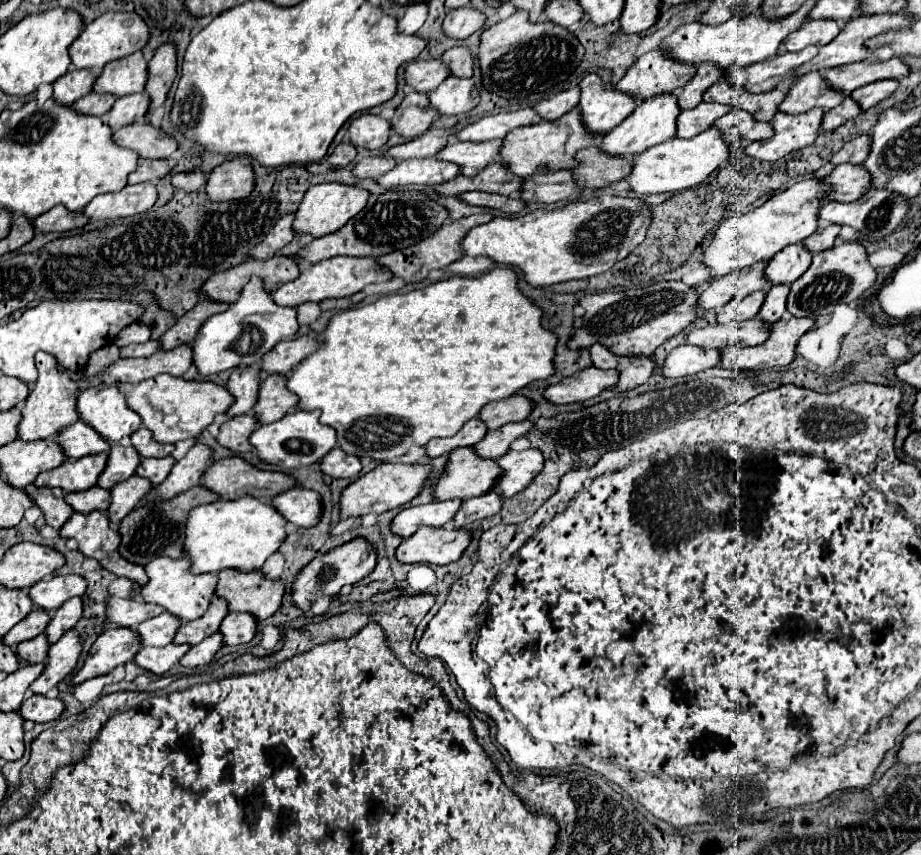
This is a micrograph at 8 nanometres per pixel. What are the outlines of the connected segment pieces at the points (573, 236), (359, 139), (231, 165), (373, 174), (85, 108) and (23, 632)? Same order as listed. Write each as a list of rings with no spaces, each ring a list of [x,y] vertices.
[[[601,194],[587,202],[571,202],[563,210],[535,210],[521,218],[493,218],[467,232],[461,248],[467,256],[487,256],[523,274],[529,286],[545,288],[557,282],[589,278],[607,272],[645,240],[649,210],[639,198]]]
[[[361,114],[351,122],[349,134],[357,148],[379,150],[391,136],[391,124],[377,114]]]
[[[247,156],[231,158],[217,166],[207,180],[207,196],[215,202],[239,200],[251,194],[255,186],[255,174]]]
[[[371,156],[371,158],[361,158],[355,168],[353,174],[357,178],[377,178],[385,172],[389,172],[391,168],[395,168],[395,160],[393,158],[379,158],[379,156]]]
[[[89,92],[87,96],[79,98],[73,106],[77,112],[83,112],[83,114],[91,114],[91,116],[103,116],[107,114],[113,104],[115,104],[115,96],[113,94],[97,94],[97,92]]]
[[[33,608],[31,614],[27,614],[27,618],[23,618],[19,624],[15,624],[5,636],[3,636],[3,644],[9,646],[17,646],[19,642],[31,640],[35,636],[39,636],[49,624],[49,614],[41,608]]]

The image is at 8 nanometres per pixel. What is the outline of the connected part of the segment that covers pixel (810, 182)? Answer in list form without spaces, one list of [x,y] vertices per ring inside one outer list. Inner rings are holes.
[[[807,178],[771,196],[763,206],[723,220],[701,258],[701,262],[709,268],[711,280],[739,272],[757,262],[769,262],[785,246],[799,244],[811,236],[817,228],[817,212],[823,202],[823,190],[825,186],[817,178]]]

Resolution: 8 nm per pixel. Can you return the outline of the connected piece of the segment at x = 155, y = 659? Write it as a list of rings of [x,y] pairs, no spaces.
[[[167,644],[167,646],[161,646],[161,648],[141,648],[137,654],[135,654],[135,664],[145,670],[145,672],[151,672],[151,674],[165,674],[171,666],[175,666],[183,654],[189,650],[191,646],[187,644],[181,644],[181,646],[175,646],[175,644]]]

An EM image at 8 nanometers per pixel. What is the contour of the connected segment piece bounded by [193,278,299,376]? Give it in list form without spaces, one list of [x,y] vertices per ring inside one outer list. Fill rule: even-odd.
[[[253,278],[237,302],[229,304],[223,314],[211,316],[199,330],[193,342],[193,364],[201,376],[217,374],[237,366],[259,364],[261,358],[281,340],[293,338],[299,330],[295,308],[281,308],[273,304],[271,294],[265,292],[261,280]]]

